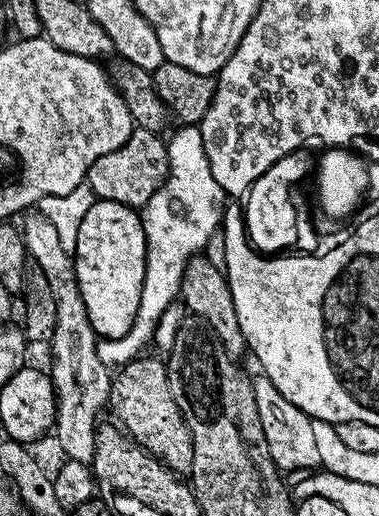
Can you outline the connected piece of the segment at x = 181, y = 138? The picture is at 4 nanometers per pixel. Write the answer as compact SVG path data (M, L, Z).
M182 125L179 133L174 138L166 141L166 175L161 185L148 199L148 203L142 206L140 216L144 235L146 236L146 274L142 284L142 294L140 295L140 307L138 315L128 335L115 337L113 339L102 339L98 342L98 354L107 367L121 367L134 360L143 352L145 345L151 344L154 328L160 319L160 315L168 306L175 304L182 288L182 276L186 262L192 255L203 252L202 249L210 241L210 236L214 233L214 228L218 225L218 216L223 216L222 200L224 194L220 183L212 179L212 167L208 167L208 155L204 155L204 143L202 142L202 131L198 125Z

